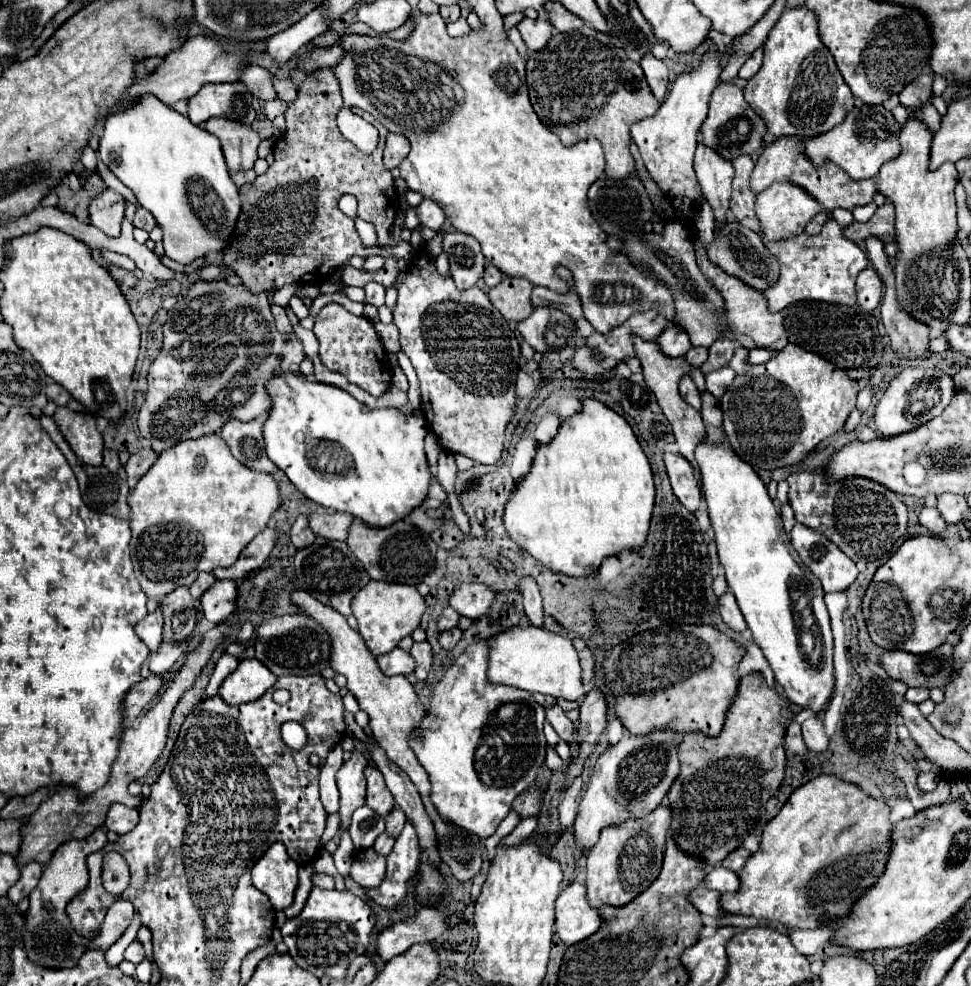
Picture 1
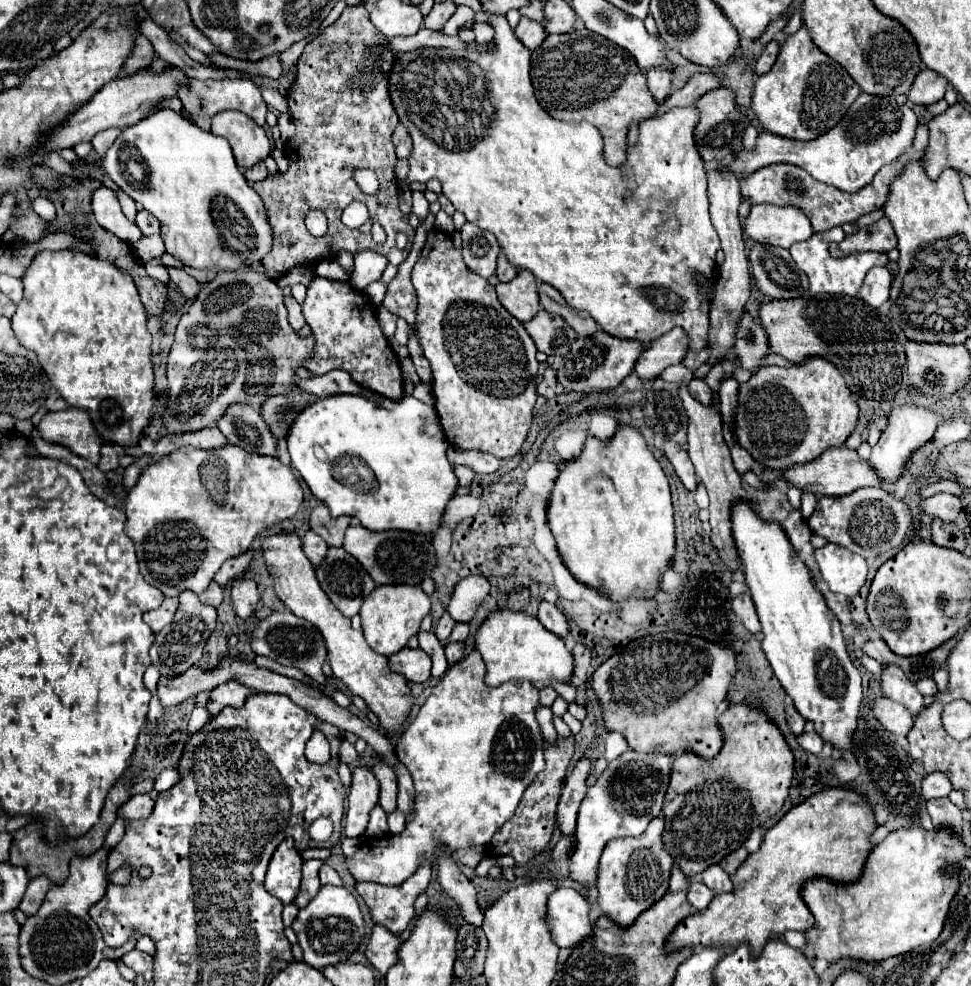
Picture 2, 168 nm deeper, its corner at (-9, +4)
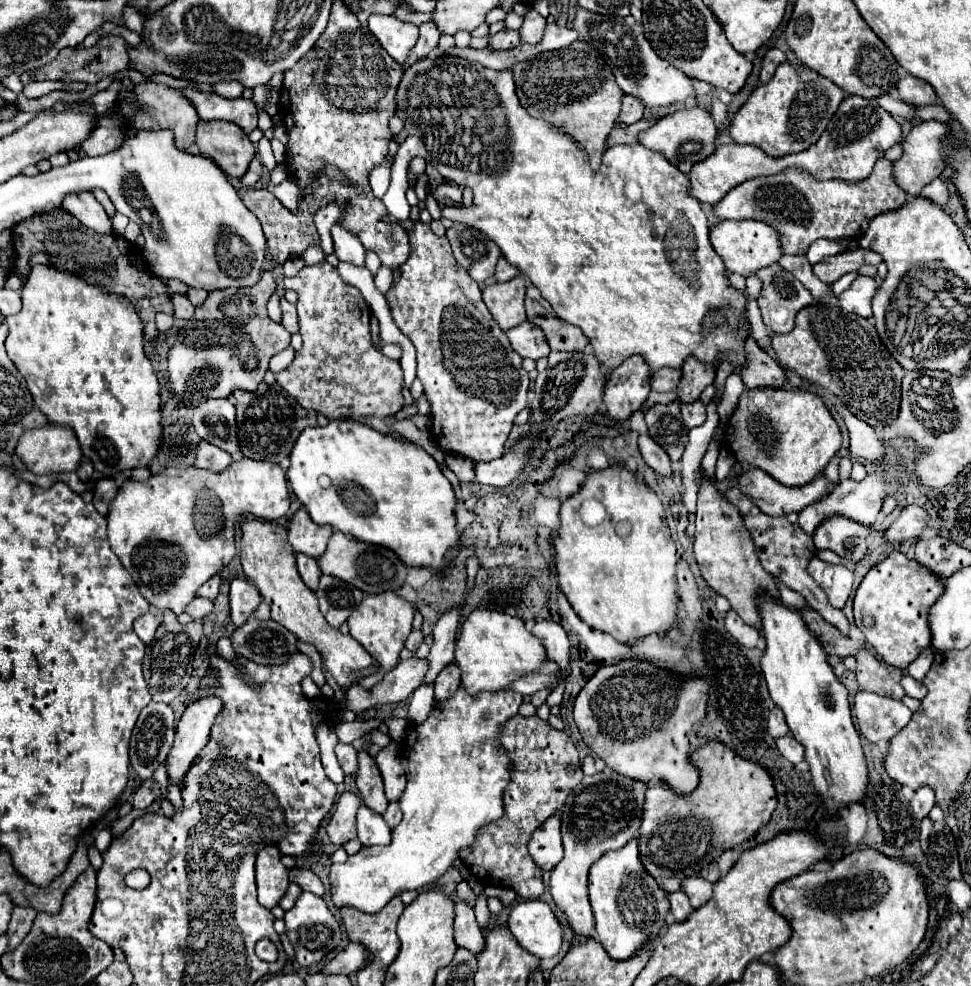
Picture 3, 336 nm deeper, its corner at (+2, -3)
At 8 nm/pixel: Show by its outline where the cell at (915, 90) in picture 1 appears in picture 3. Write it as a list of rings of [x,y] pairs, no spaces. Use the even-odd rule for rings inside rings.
[[[915,76],[901,78],[897,82],[897,92],[899,92],[899,98],[911,106],[927,106],[927,104],[937,102],[933,86],[925,84],[923,80],[919,80]]]

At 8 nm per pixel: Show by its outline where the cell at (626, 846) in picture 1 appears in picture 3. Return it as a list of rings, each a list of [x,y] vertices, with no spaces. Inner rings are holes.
[[[629,840],[623,850],[603,854],[589,870],[589,898],[595,916],[595,934],[607,954],[615,960],[631,958],[645,938],[653,938],[665,926],[669,902],[655,878],[641,866],[637,840]]]

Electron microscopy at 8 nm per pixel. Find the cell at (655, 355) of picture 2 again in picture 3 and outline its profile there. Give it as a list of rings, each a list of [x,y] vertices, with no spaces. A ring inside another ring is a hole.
[[[629,356],[609,374],[603,402],[615,420],[625,420],[643,406],[651,392],[649,370],[641,356]]]

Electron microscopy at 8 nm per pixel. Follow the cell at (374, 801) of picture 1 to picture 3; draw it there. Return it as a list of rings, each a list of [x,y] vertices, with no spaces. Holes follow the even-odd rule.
[[[359,750],[357,758],[359,758],[359,770],[355,782],[361,792],[361,798],[367,808],[371,808],[377,814],[383,814],[387,808],[387,798],[383,794],[383,780],[379,768],[365,750]]]

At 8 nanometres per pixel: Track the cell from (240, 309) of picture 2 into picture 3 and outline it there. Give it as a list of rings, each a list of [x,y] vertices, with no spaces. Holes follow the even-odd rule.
[[[263,272],[259,282],[249,288],[229,288],[229,290],[213,290],[207,300],[195,308],[191,320],[187,320],[185,328],[179,330],[175,344],[169,350],[169,382],[175,396],[187,398],[229,398],[233,390],[257,390],[263,382],[263,376],[269,366],[269,358],[289,346],[291,334],[275,324],[267,314],[267,300],[275,292],[277,284],[271,272]]]

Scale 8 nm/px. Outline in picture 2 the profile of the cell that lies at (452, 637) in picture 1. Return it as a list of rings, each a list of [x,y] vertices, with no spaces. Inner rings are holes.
[[[450,643],[450,645],[446,645],[448,665],[454,665],[454,663],[462,661],[462,657],[464,657],[464,643]]]

